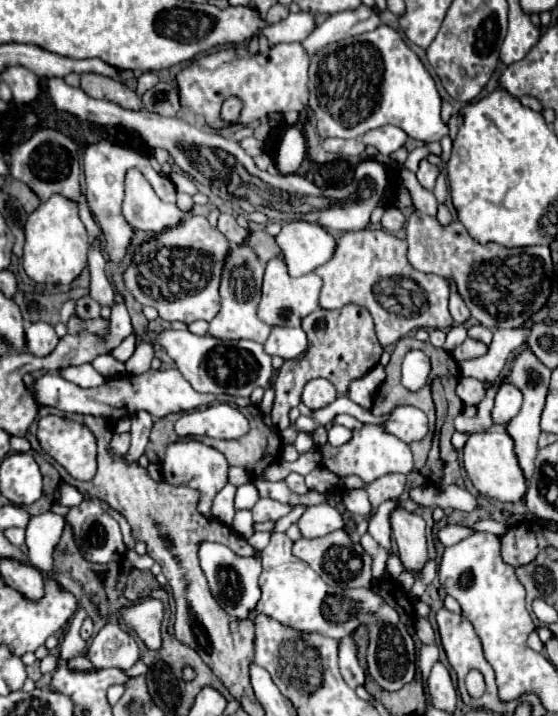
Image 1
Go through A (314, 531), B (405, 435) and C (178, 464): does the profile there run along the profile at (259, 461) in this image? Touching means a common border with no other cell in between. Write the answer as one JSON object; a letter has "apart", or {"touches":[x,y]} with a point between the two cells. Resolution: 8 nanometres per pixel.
{"A":"apart","B":"apart","C":{"touches":[216,450]}}

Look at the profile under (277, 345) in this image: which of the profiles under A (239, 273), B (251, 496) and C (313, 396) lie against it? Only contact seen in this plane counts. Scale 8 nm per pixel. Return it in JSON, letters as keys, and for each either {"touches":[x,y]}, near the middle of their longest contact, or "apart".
{"A":{"touches":[268,335]},"B":"apart","C":"apart"}

